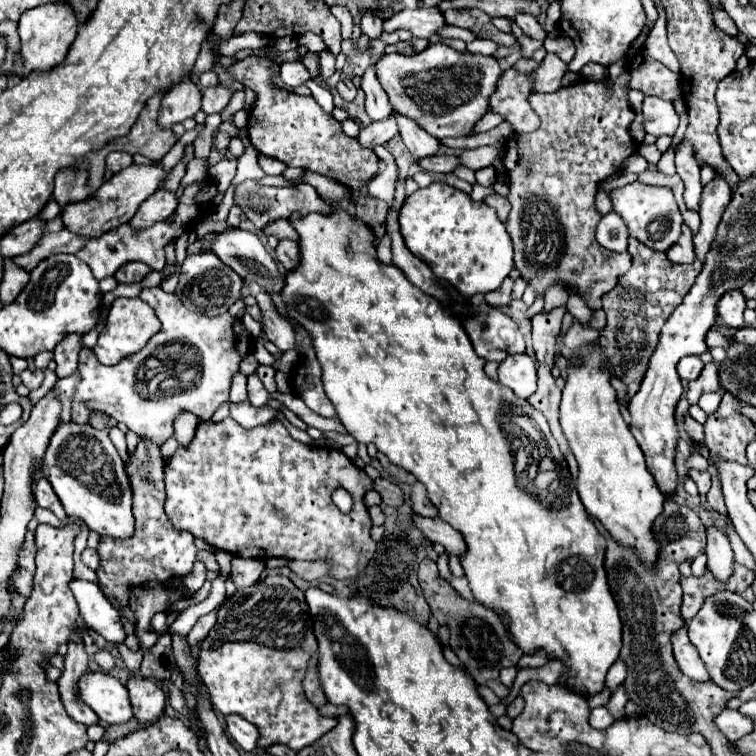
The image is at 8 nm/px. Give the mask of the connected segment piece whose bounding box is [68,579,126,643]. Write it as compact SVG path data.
M72 579L68 587L78 603L84 625L100 633L106 641L122 643L126 635L120 623L120 613L108 603L100 587L84 579Z

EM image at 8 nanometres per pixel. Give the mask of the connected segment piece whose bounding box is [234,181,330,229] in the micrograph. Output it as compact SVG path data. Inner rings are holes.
M244 181L242 185L236 187L236 193L234 193L240 209L248 215L248 219L258 227L262 229L268 221L276 221L276 219L288 219L294 211L298 213L312 213L312 211L318 211L318 213L328 213L330 211L330 205L326 205L320 195L316 193L316 189L308 183L300 183L300 185L294 185L294 187L260 187L256 185L254 181Z

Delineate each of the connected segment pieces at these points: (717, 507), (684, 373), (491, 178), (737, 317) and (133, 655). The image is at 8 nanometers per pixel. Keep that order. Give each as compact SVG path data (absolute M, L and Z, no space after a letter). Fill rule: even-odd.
M710 467L710 475L712 475L712 487L708 491L708 503L714 511L718 511L720 515L726 515L726 505L724 505L724 495L722 495L722 485L720 485L720 477L716 475L716 467Z
M688 355L678 363L678 375L680 375L680 379L694 381L700 375L702 367L704 367L704 363L698 355Z
M494 167L478 169L478 171L476 171L476 181L478 181L478 185L494 187L494 183L496 183L496 171L494 171Z
M732 289L732 291L726 291L718 303L716 303L716 311L718 311L718 317L728 325L728 327L734 327L734 329L740 329L744 325L744 313L746 309L746 299L744 295L740 293L740 289Z
M120 644L117 648L123 661L126 663L126 667L129 670L130 676L136 675L140 669L141 662L143 660L144 653L139 651L131 651L124 644Z

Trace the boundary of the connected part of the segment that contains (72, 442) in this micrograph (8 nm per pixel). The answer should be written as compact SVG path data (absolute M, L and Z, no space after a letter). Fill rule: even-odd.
M60 423L54 431L44 461L42 475L54 487L68 517L86 521L90 531L110 537L130 537L134 531L130 483L124 473L124 463L112 445L108 431L94 429L92 425Z

